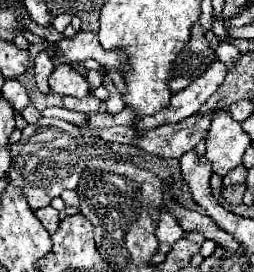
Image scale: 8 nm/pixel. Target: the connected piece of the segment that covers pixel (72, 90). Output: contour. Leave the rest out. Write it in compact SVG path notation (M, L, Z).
M70 64L56 66L54 72L48 78L48 84L50 84L50 90L54 94L60 94L60 96L76 96L76 98L82 98L82 96L86 96L90 92L88 80L84 76L76 74Z

